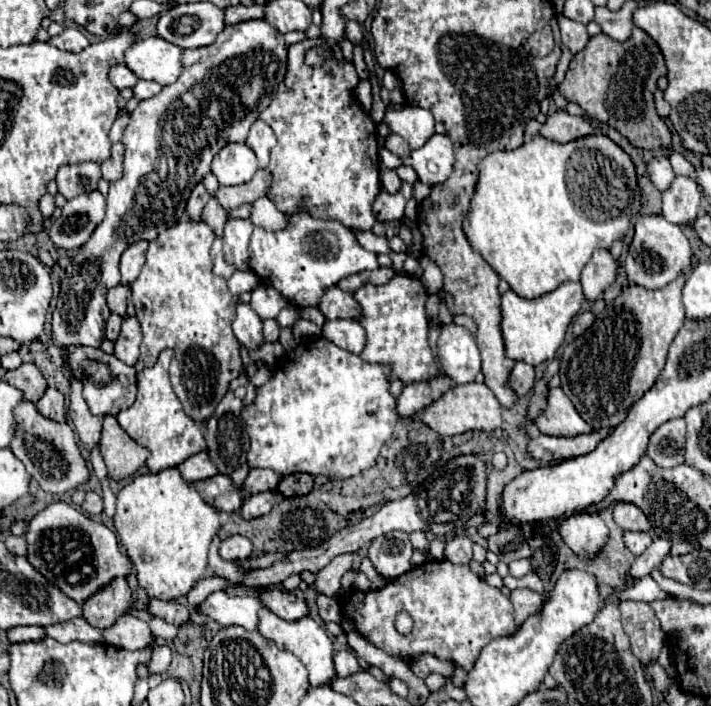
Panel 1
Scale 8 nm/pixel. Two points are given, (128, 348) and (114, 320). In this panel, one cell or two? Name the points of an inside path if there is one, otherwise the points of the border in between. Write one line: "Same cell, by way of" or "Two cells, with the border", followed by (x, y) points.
Two cells, with the border (114, 343), (117, 341), (117, 338), (119, 337), (124, 317)

